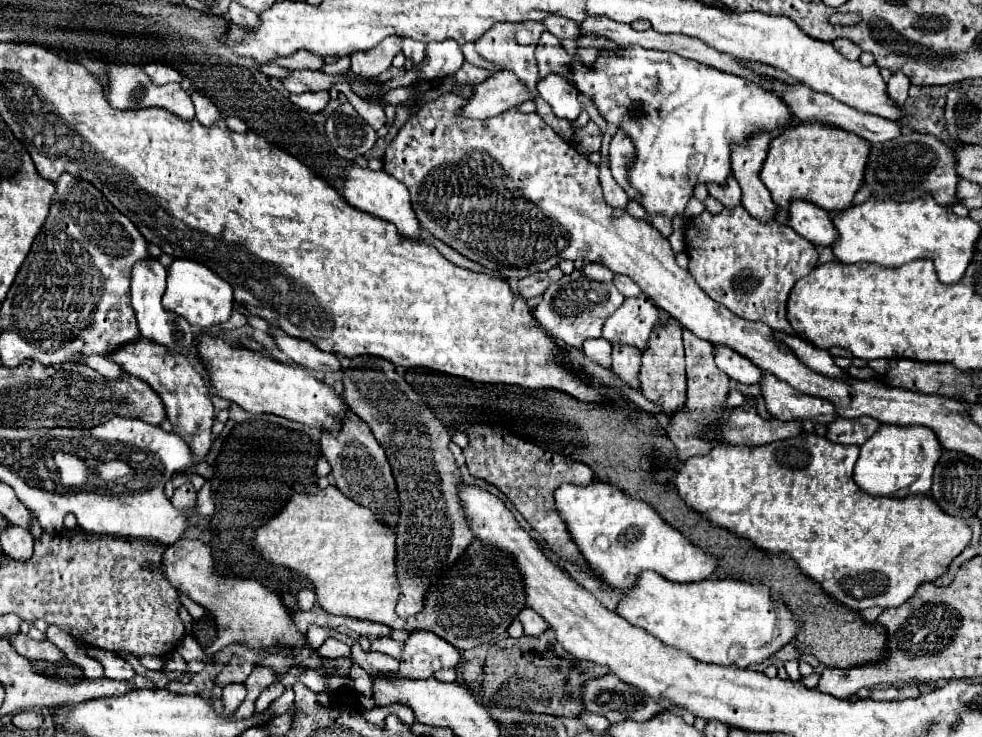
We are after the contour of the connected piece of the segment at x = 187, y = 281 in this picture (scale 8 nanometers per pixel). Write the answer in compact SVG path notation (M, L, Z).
M176 258L168 270L168 286L162 304L168 310L182 314L194 328L210 328L216 324L224 324L230 318L234 310L232 286L226 280L222 280L218 274L214 274L210 268L198 262Z

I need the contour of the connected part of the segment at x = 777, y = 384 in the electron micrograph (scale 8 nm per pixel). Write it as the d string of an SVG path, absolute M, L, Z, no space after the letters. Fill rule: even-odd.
M764 372L760 386L768 412L778 420L810 420L812 424L830 426L838 416L832 402L808 394L798 394L798 390L794 390L790 384L768 372Z

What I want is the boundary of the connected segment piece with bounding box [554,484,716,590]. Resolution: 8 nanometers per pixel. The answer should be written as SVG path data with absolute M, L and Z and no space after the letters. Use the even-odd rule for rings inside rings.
M562 484L554 492L554 502L584 560L608 586L616 590L628 590L634 586L636 576L644 570L654 570L662 578L682 584L706 580L716 568L714 556L698 550L678 534L678 530L662 522L650 506L626 498L626 494L614 490L610 484Z

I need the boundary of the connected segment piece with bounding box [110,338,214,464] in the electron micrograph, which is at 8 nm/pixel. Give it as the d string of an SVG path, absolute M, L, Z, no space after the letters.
M138 338L138 342L130 342L126 350L118 350L114 358L110 358L122 366L124 372L144 380L148 386L152 386L164 408L166 408L166 420L174 426L174 434L178 434L190 448L194 462L202 462L212 446L212 424L214 424L214 406L210 400L210 392L194 368L194 364L188 358L170 358L162 346L154 346L154 342L146 342L144 338Z

